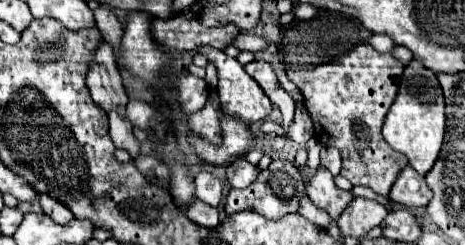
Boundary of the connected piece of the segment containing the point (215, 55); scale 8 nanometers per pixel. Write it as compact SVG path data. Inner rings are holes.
M200 47L198 53L206 55L208 61L212 61L218 69L218 95L220 95L220 103L222 103L222 111L226 115L234 115L238 119L242 119L242 123L258 123L258 121L264 121L270 111L272 111L272 103L270 99L264 95L264 91L260 89L258 83L254 83L254 79L250 79L250 75L244 71L244 67L228 57L224 51L218 51L218 49L212 49L212 47Z

